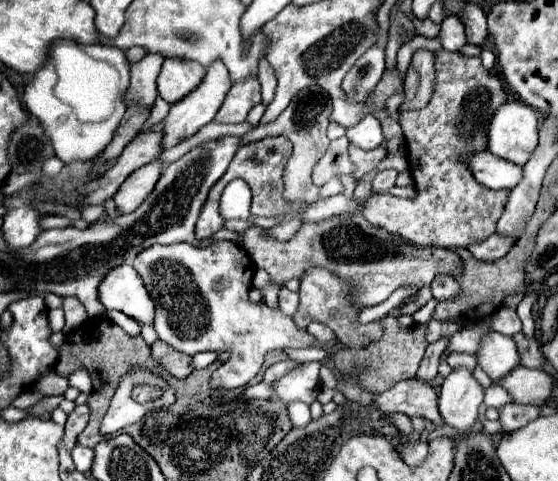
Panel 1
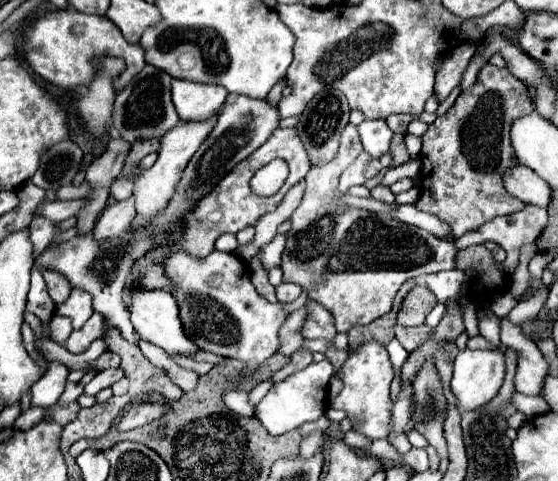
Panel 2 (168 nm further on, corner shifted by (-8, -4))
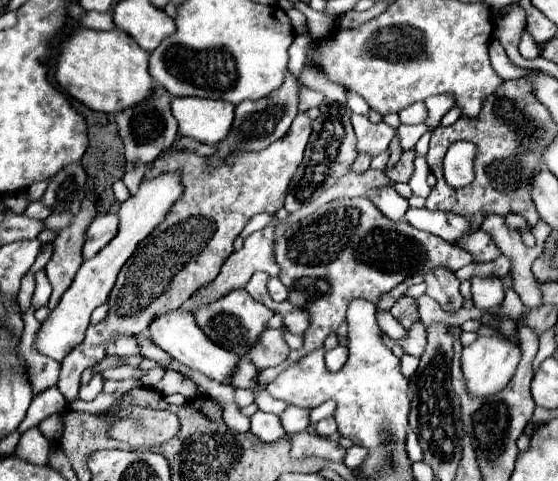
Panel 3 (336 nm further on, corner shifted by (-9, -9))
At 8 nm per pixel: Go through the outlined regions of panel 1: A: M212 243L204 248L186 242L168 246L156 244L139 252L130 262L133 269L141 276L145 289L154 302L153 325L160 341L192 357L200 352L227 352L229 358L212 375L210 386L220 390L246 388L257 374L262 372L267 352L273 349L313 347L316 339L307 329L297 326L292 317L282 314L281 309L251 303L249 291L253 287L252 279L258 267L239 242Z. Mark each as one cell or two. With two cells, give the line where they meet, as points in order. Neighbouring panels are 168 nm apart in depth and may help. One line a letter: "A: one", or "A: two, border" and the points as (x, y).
A: one

